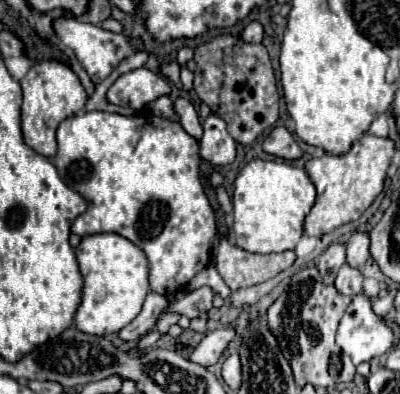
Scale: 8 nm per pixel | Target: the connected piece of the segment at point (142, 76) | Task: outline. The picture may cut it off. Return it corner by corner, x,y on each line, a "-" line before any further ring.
136,68
116,78
106,92
106,100
116,106
140,110
162,94
170,94
168,80
148,68

